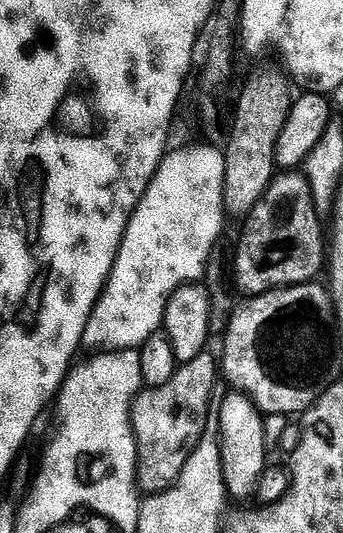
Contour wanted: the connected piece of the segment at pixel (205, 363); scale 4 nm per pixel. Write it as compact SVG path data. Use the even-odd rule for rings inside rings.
M205 351L198 355L198 359L183 362L177 368L174 379L170 379L170 383L162 383L162 387L157 389L145 388L132 402L132 430L136 436L136 455L138 458L136 483L145 494L164 493L182 475L187 460L190 459L191 453L203 437L208 409L214 404L212 392L216 389L216 373L218 377L217 358Z

